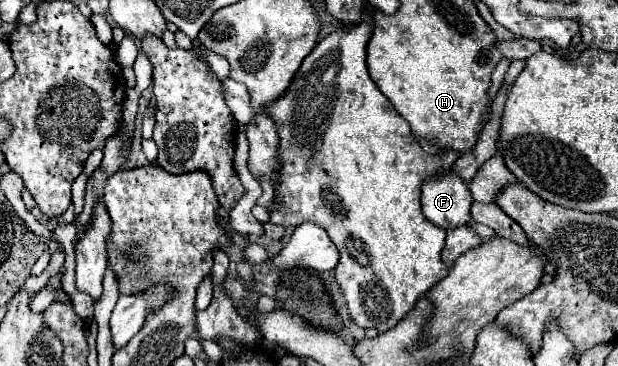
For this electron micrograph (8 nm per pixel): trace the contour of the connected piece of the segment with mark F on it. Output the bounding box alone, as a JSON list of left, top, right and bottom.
[422,171,472,229]

